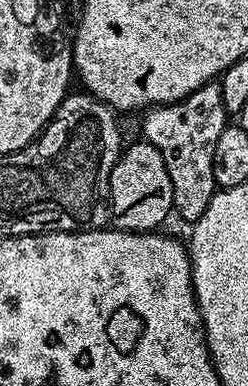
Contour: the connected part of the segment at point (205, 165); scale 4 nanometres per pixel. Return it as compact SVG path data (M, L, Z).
M217 82L205 84L195 90L185 100L176 104L158 104L144 113L145 121L141 124L144 143L155 146L163 154L163 162L167 166L167 174L171 178L173 191L173 212L181 215L188 222L195 222L207 210L207 202L211 202L214 192L218 191L213 173L215 158L215 142L219 142L219 134L227 127L227 113L223 106L221 85Z

